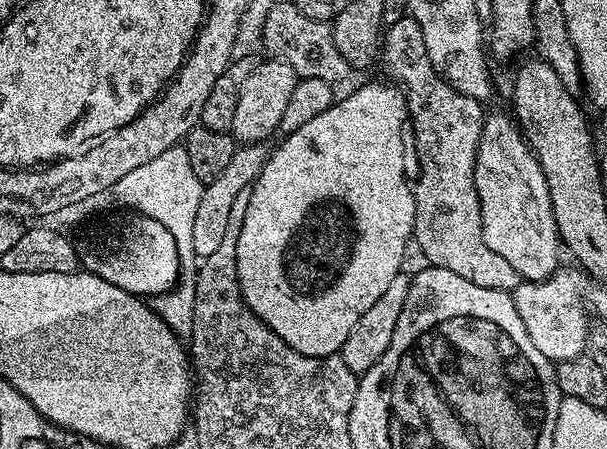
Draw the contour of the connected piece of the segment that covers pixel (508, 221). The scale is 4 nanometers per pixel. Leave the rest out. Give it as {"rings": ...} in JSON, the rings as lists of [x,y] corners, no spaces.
{"rings":[[[487,113],[482,120],[482,135],[474,165],[476,192],[482,205],[480,208],[482,235],[484,244],[488,244],[488,248],[492,248],[492,252],[504,256],[504,260],[508,260],[508,264],[512,264],[519,279],[540,282],[548,276],[552,276],[560,265],[560,259],[558,259],[560,239],[556,228],[556,216],[552,212],[548,184],[544,180],[544,172],[540,168],[538,158],[531,150],[517,121],[509,113],[506,114]]]}

